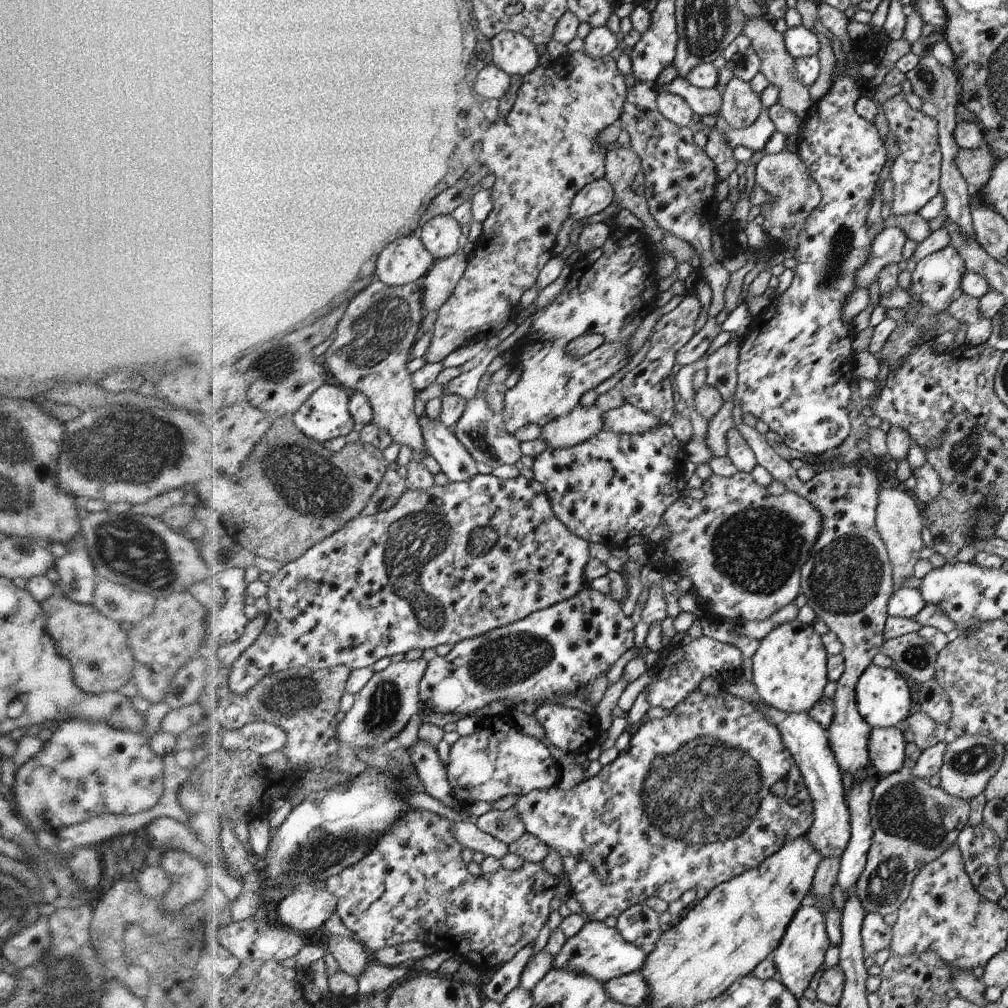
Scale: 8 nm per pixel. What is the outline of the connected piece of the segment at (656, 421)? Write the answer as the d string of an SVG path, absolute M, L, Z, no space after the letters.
M626 402L618 408L604 412L602 420L602 428L616 434L640 434L654 430L661 424L660 418Z

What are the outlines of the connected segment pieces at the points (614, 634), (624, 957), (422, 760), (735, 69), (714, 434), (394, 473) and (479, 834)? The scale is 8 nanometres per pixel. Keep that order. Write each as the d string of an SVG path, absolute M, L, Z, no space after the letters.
M585 586L575 597L560 601L547 609L537 610L511 625L457 642L450 653L431 660L427 676L421 684L424 707L442 714L460 712L463 717L486 709L492 702L504 701L511 709L526 703L536 703L539 707L560 695L576 695L579 690L590 686L591 682L602 677L602 672L606 672L626 650L630 650L632 644L634 622L624 616L620 604L611 594L603 594Z
M588 921L577 934L564 942L560 952L553 957L552 966L575 970L578 974L590 975L604 983L640 971L648 956L642 947L628 942L616 927L608 927L603 921Z
M422 739L410 751L418 774L424 782L424 791L452 807L456 802L455 788L452 788L448 767L442 763L437 747Z
M742 34L730 48L723 54L726 60L725 67L732 70L734 77L738 77L744 82L750 82L758 72L761 72L761 60L748 36Z
M735 398L723 402L718 414L709 421L708 434L706 434L706 446L715 456L727 456L726 432L733 426L733 409Z
M389 470L386 473L386 478L380 486L380 490L376 492L375 497L372 498L368 504L368 510L364 510L364 515L380 514L387 510L392 510L400 498L410 490L410 483L408 479L402 478L398 470Z
M455 822L456 838L462 844L462 848L470 848L474 852L482 852L485 856L494 856L502 860L509 853L508 845L491 834L480 830L476 823Z

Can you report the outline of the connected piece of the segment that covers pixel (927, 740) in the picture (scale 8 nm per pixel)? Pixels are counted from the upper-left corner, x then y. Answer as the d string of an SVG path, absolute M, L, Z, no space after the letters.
M920 711L908 715L908 718L902 722L905 741L916 746L920 752L942 742L947 727L947 724L938 724L930 716Z

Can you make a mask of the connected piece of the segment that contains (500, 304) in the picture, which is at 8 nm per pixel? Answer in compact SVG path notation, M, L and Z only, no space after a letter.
M580 50L554 59L550 66L538 65L530 74L527 74L527 76L523 78L516 101L509 114L504 118L498 118L498 120L490 124L490 128L488 129L486 148L483 150L483 163L484 167L488 169L488 172L495 176L494 185L490 189L490 198L493 204L492 210L486 222L484 222L484 234L480 236L478 242L474 242L476 244L476 248L474 248L474 258L470 258L464 274L462 274L462 278L456 285L454 296L439 310L439 317L431 336L432 344L428 354L424 357L427 363L444 363L444 360L446 360L450 354L456 352L461 346L466 346L473 342L480 342L480 340L490 340L492 336L500 334L500 330L510 323L516 309L521 308L522 294L524 294L528 288L535 286L536 278L538 278L542 266L546 266L548 260L552 258L552 248L554 248L556 234L558 234L562 222L571 214L570 204L574 204L574 198L578 196L587 185L590 185L591 182L595 180L602 179L602 176L604 176L604 156L606 156L606 148L600 146L600 144L596 142L596 138L598 138L598 134L600 134L604 128L608 128L608 126L619 120L620 114L623 114L622 104L624 104L624 98L627 98L624 76L620 74L620 70L618 70L618 66L616 66L616 62L614 62L614 58L611 55L604 56L604 58L592 58L592 55Z

